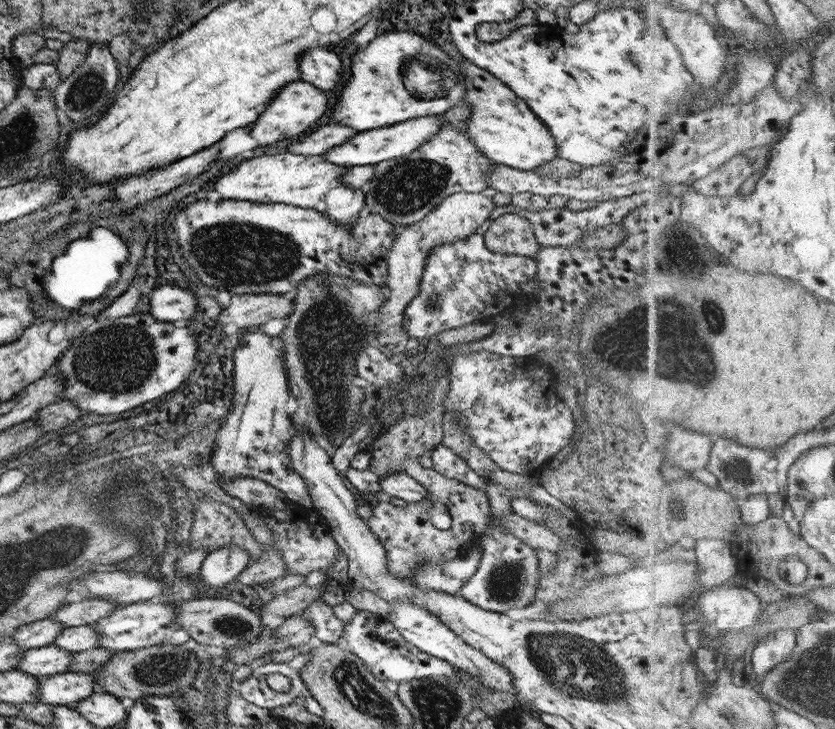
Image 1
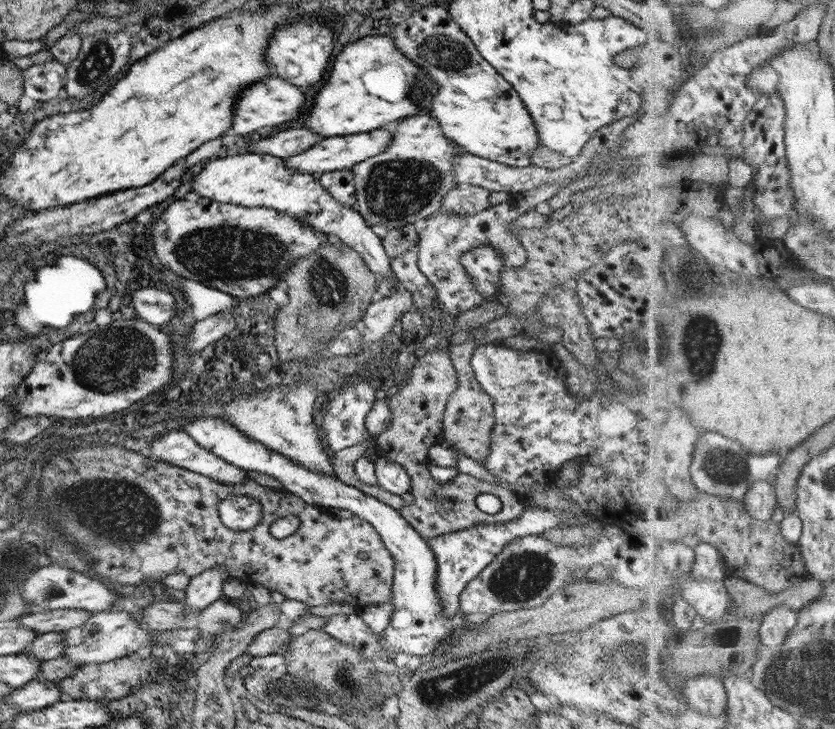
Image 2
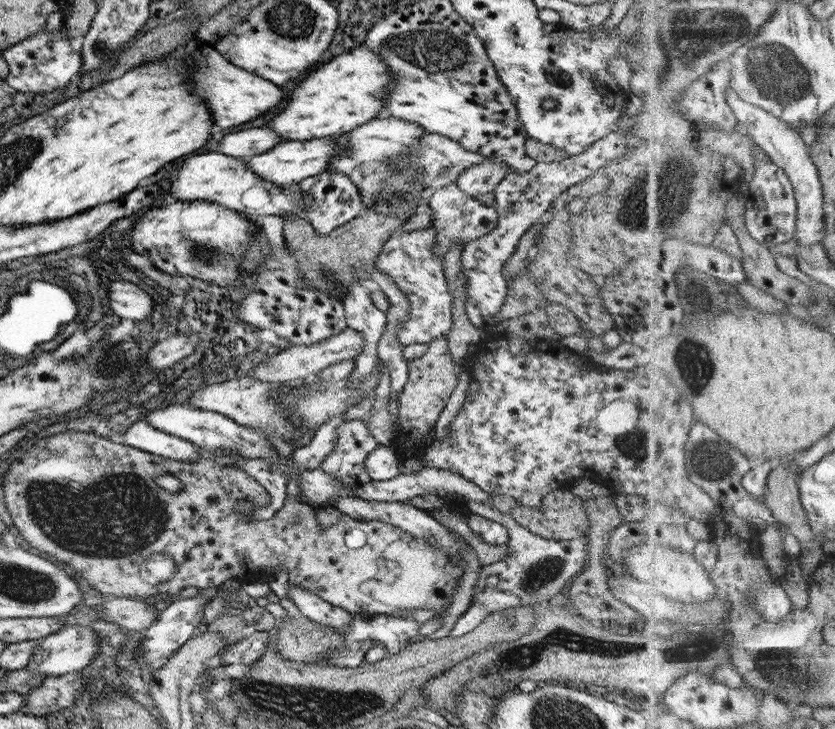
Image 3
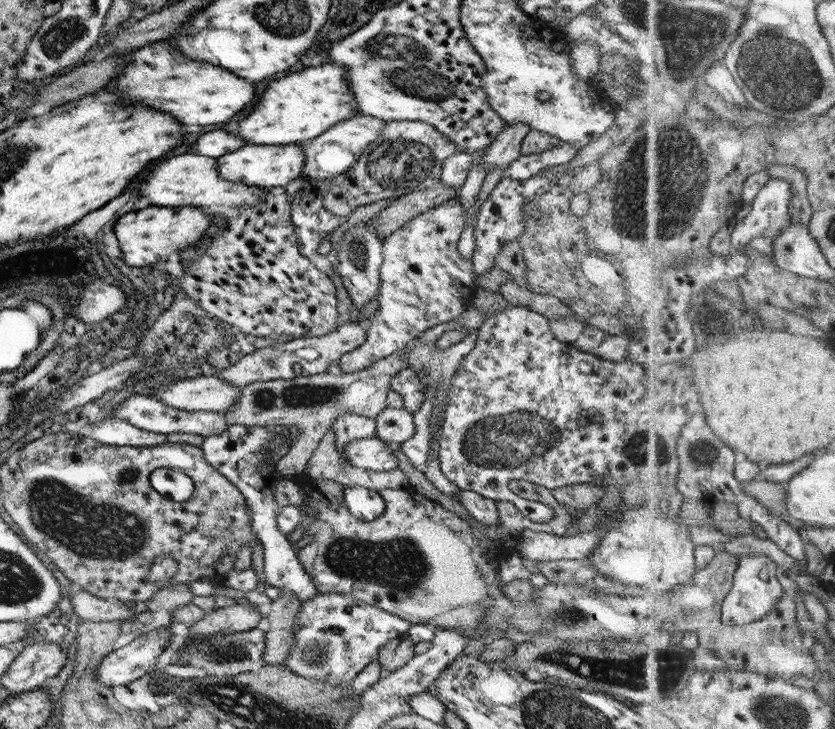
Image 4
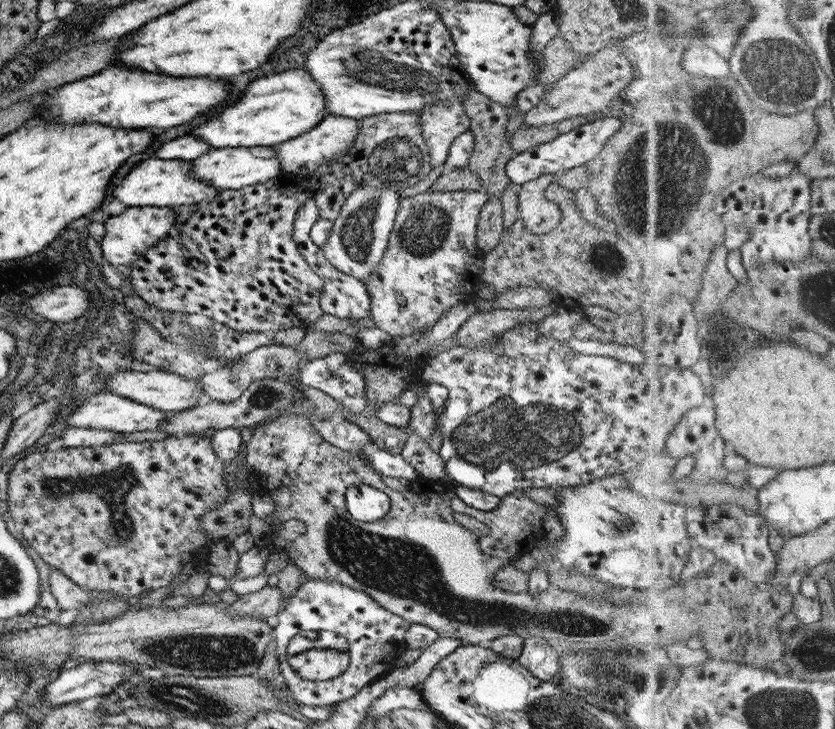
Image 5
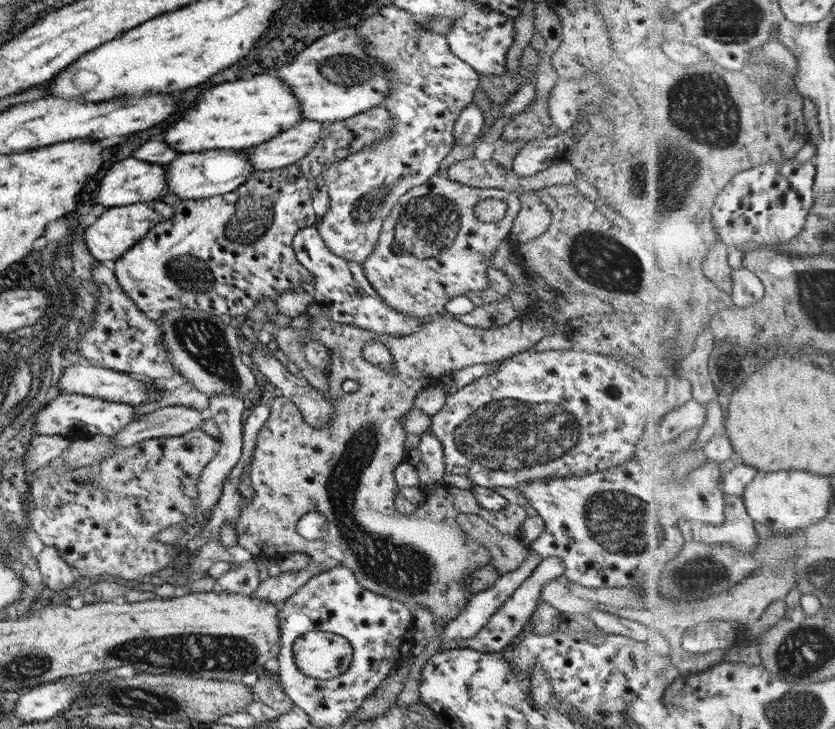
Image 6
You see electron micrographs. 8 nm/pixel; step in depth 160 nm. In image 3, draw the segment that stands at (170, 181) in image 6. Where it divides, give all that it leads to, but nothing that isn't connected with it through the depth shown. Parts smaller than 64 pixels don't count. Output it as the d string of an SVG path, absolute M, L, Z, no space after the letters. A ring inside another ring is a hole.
M331 138L311 139L304 141L285 141L276 144L271 150L259 153L257 156L241 158L248 169L258 177L267 179L279 186L298 183L300 180L321 174L326 170L328 160L342 152L342 146Z

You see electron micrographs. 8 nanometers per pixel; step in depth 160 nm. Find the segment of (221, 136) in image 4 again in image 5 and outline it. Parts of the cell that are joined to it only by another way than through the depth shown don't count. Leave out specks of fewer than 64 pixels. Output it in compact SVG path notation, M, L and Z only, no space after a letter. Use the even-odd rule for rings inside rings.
M185 134L183 138L175 138L165 142L163 146L159 146L153 154L153 158L161 158L161 160L193 160L201 156L205 151L211 150L212 146L203 140L199 140L192 134Z

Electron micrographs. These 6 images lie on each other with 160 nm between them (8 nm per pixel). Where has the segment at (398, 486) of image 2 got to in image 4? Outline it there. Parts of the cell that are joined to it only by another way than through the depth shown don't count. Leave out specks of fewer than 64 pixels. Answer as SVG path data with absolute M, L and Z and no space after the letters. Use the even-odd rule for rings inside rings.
M375 436L352 440L344 448L347 462L361 470L392 471L397 469L397 459L387 443Z

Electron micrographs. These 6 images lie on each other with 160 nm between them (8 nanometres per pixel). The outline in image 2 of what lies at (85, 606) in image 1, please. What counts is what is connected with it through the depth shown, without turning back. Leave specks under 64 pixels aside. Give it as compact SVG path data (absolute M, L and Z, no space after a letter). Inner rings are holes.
M76 608L55 610L39 610L16 618L19 626L29 628L43 634L46 632L61 632L75 628L90 618L91 611Z

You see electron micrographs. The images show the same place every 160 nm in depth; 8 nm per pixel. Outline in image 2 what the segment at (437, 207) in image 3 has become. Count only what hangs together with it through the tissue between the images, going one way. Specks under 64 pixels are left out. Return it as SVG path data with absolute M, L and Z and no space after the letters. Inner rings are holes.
M502 202L490 205L477 214L458 214L457 210L446 212L439 209L426 219L425 227L418 233L417 269L435 289L435 306L439 316L460 314L472 310L481 303L475 292L471 278L459 264L459 255L478 246L492 246L503 259L503 269L513 269L525 265L525 253L514 232L521 228L541 229L548 226L549 220L539 215L535 209L520 215L517 207Z

